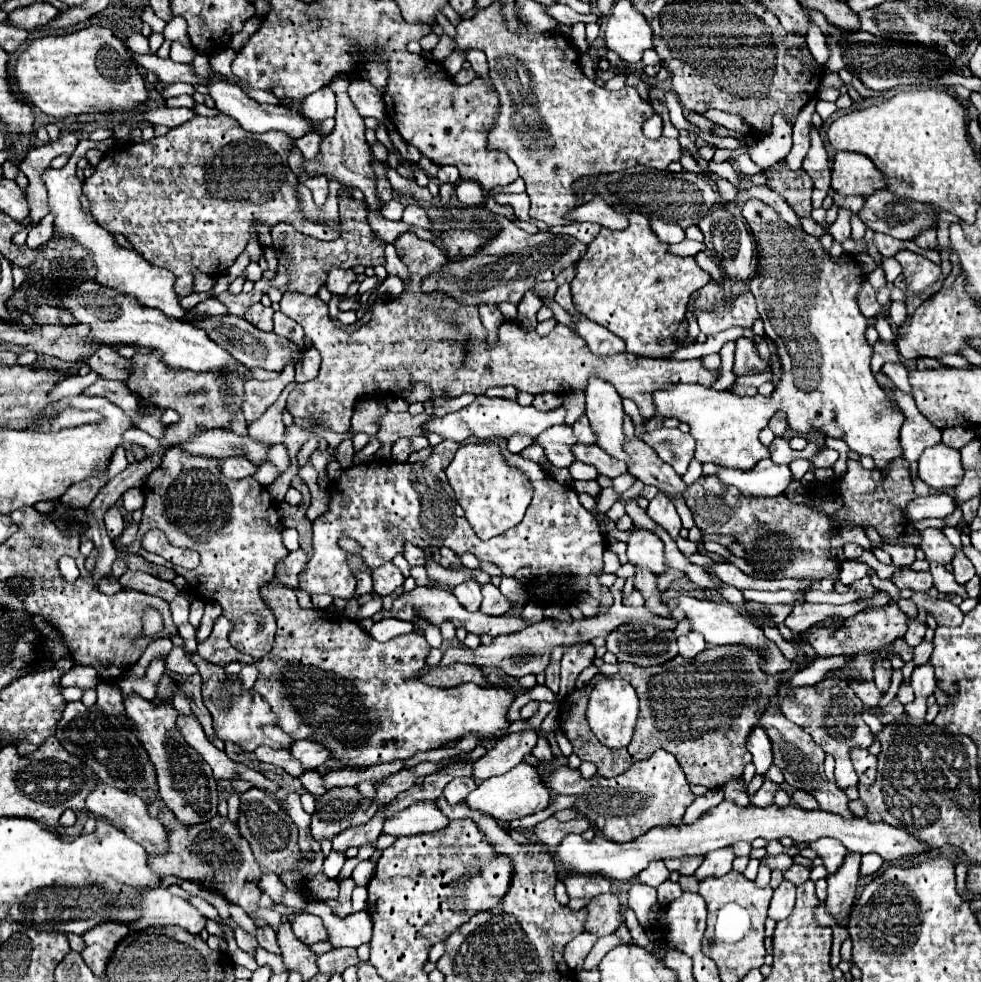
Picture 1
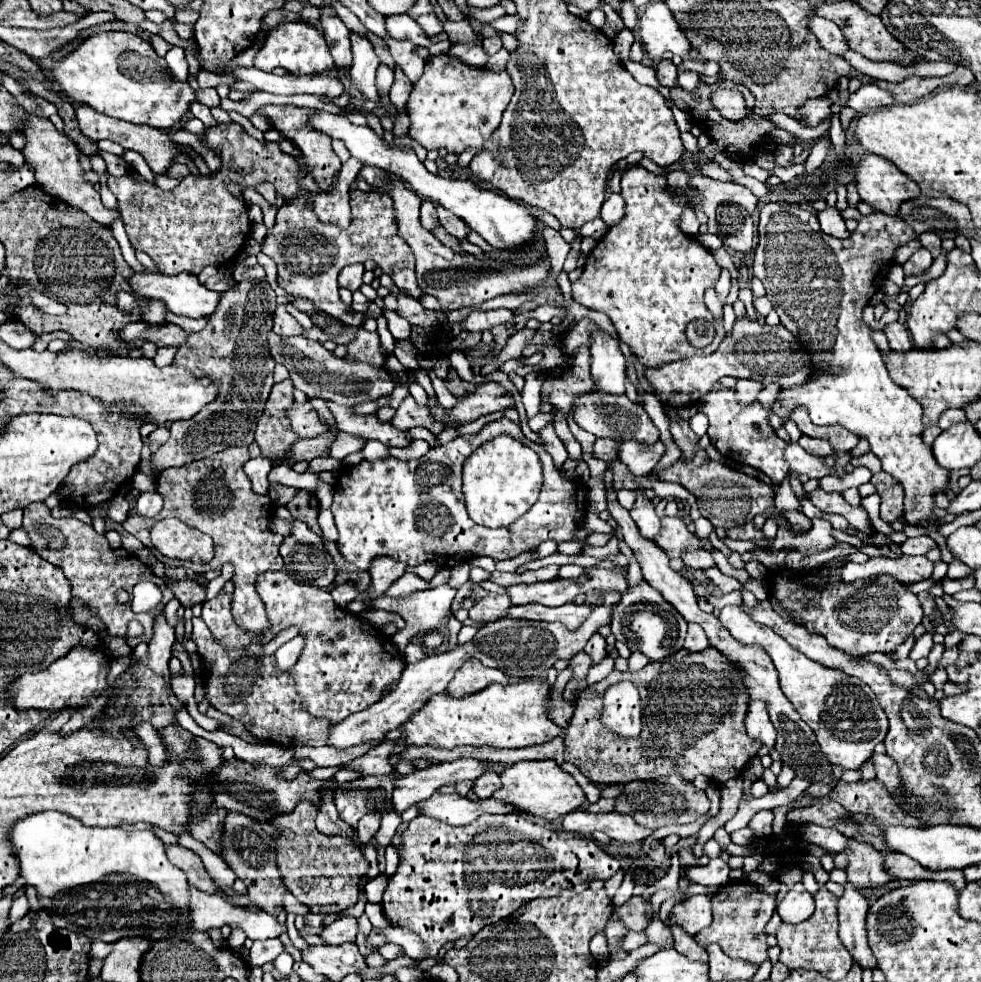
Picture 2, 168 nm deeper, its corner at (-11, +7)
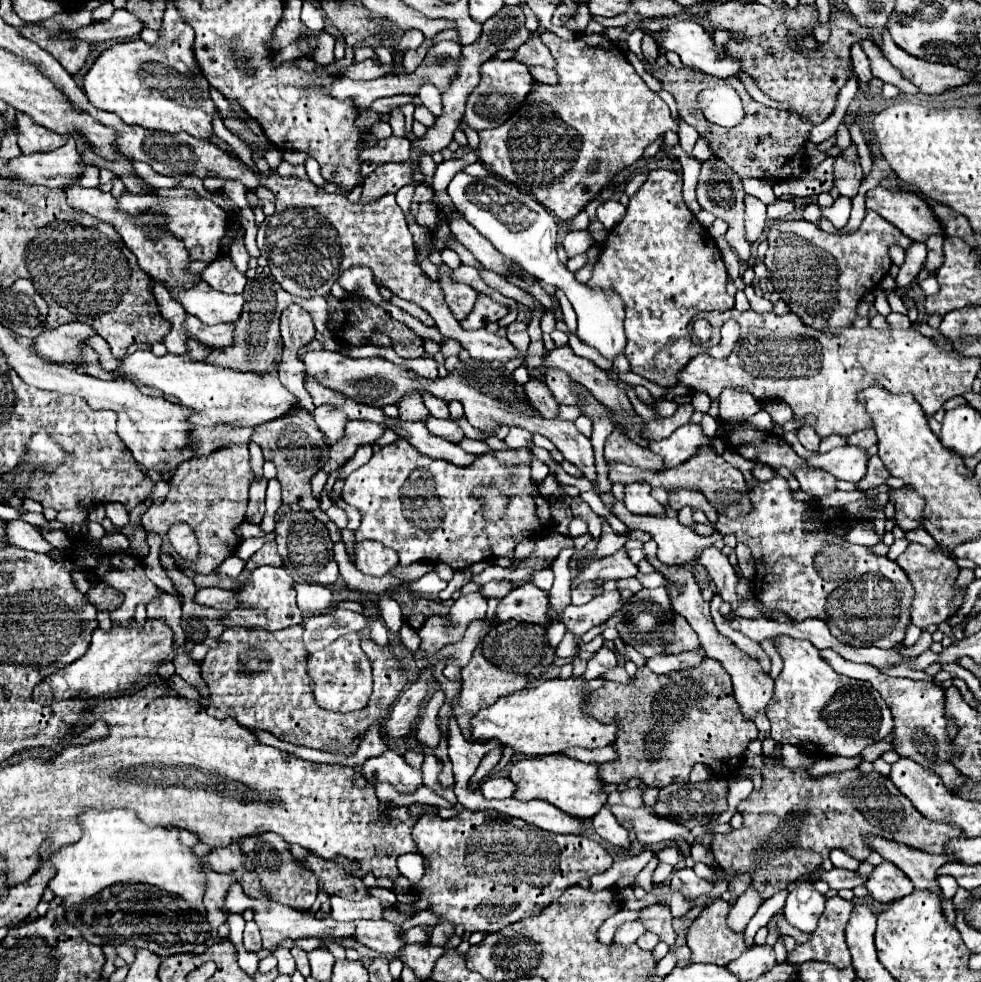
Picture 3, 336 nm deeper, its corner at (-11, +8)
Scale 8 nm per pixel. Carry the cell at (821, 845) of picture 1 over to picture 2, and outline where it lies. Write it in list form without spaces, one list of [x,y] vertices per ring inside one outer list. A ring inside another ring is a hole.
[[[848,839],[848,843],[850,845],[844,851],[850,859],[846,873],[848,873],[848,881],[856,889],[884,887],[884,885],[888,885],[890,881],[896,879],[886,871],[884,855],[880,851],[872,849],[870,845],[864,845],[860,841],[854,841],[854,839]]]

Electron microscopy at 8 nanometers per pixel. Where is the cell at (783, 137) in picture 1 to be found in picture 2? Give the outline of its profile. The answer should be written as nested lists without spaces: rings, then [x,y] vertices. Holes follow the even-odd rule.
[[[828,97],[806,101],[806,105],[800,109],[800,113],[804,115],[806,125],[818,125],[830,113],[830,101],[828,101]]]

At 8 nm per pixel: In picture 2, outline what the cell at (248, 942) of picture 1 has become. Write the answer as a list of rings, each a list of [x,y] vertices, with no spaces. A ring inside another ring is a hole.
[[[266,939],[266,941],[254,941],[250,949],[250,965],[264,965],[272,963],[280,953],[284,951],[280,939]]]

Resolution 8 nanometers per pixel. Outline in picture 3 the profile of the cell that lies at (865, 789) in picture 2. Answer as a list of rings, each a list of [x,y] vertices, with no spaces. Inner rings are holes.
[[[780,750],[772,758],[764,758],[762,790],[754,790],[740,806],[744,826],[730,834],[716,834],[712,854],[726,872],[752,872],[752,888],[764,898],[784,890],[798,876],[814,872],[832,848],[842,848],[856,860],[864,860],[870,852],[864,836],[886,836],[906,846],[942,854],[942,844],[950,836],[960,836],[954,826],[924,818],[912,802],[882,774],[862,774],[858,768],[810,778],[806,770],[790,772],[780,764]]]

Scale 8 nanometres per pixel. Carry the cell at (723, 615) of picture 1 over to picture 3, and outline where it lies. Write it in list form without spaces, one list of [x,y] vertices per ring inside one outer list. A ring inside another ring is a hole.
[[[780,634],[772,642],[784,664],[774,680],[776,690],[766,710],[772,724],[770,734],[778,744],[794,744],[816,756],[854,758],[866,746],[884,740],[892,732],[894,720],[890,708],[870,684],[834,672],[808,640]]]

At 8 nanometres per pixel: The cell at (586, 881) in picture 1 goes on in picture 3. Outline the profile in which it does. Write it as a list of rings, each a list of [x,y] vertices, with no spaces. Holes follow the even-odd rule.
[[[460,810],[452,818],[420,816],[412,828],[412,838],[418,844],[418,852],[426,860],[426,872],[422,880],[412,884],[416,898],[430,902],[430,912],[438,916],[438,922],[452,922],[462,926],[464,932],[498,932],[504,926],[526,920],[536,912],[542,912],[546,904],[562,896],[562,892],[582,878],[592,878],[612,866],[608,850],[586,836],[554,834],[538,830],[524,820],[502,816],[500,812],[466,812]]]

